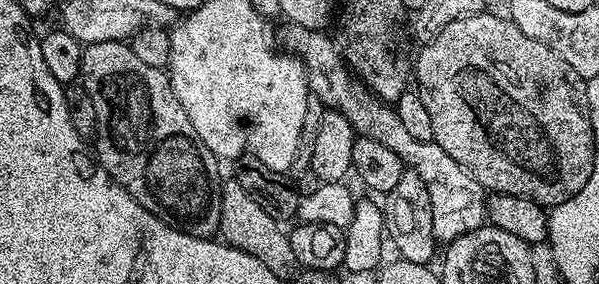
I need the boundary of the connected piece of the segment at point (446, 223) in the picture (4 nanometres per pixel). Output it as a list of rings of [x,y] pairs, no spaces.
[[[289,26],[288,43],[291,54],[301,59],[304,63],[304,69],[308,73],[308,86],[311,94],[316,95],[320,99],[324,99],[324,107],[341,111],[343,115],[350,121],[350,125],[356,130],[357,136],[367,137],[374,141],[382,141],[382,145],[386,145],[386,149],[394,149],[394,153],[398,153],[400,158],[414,173],[418,173],[418,177],[422,177],[422,181],[426,185],[426,193],[430,193],[430,209],[434,213],[434,237],[437,244],[447,245],[453,243],[458,237],[462,237],[466,233],[470,233],[474,229],[485,226],[488,218],[488,195],[480,182],[473,177],[465,167],[458,165],[458,161],[454,161],[454,157],[450,157],[450,153],[446,153],[446,149],[442,149],[437,143],[432,141],[414,141],[414,137],[410,137],[410,133],[402,126],[402,121],[398,121],[395,110],[385,100],[377,99],[359,79],[350,70],[339,46],[332,44],[332,39],[328,33],[324,31],[311,31],[305,27]]]

